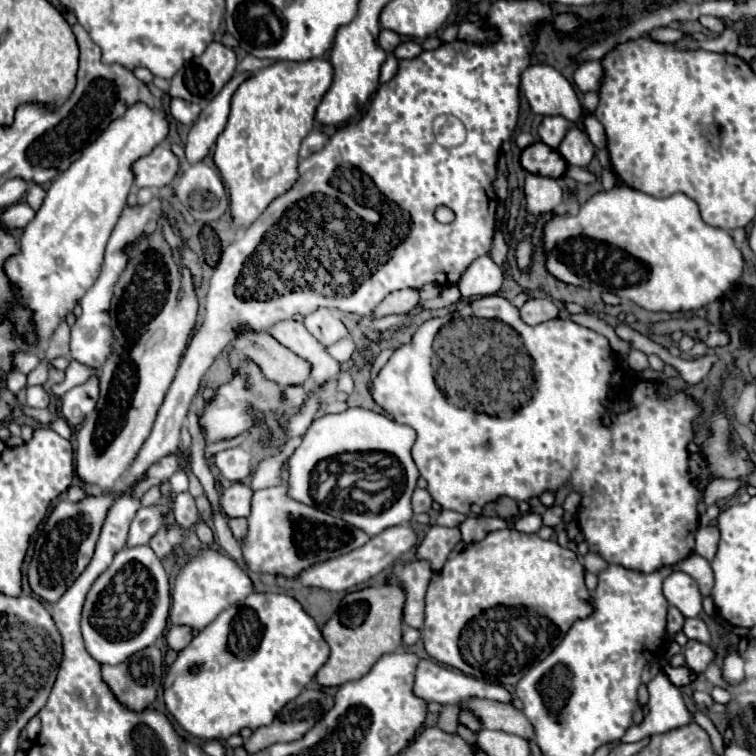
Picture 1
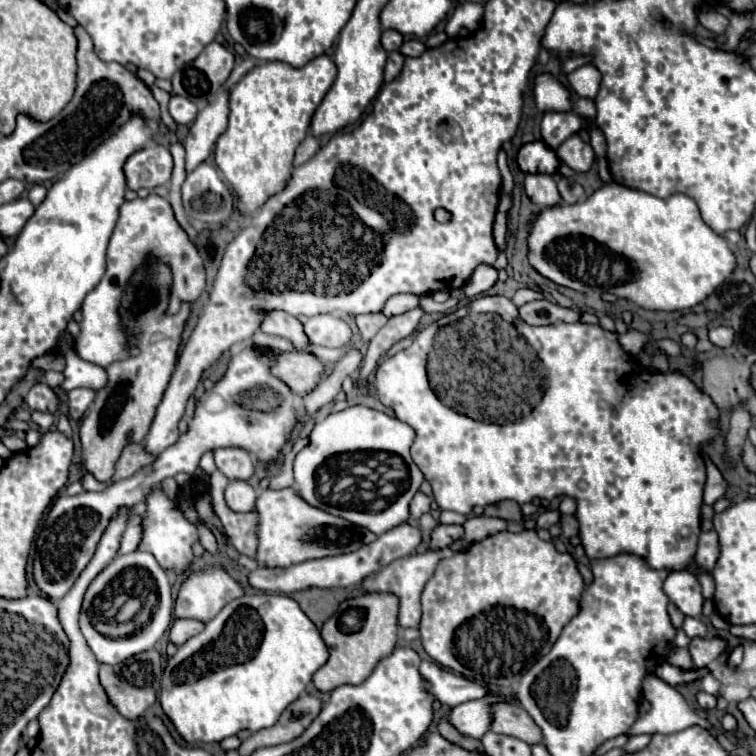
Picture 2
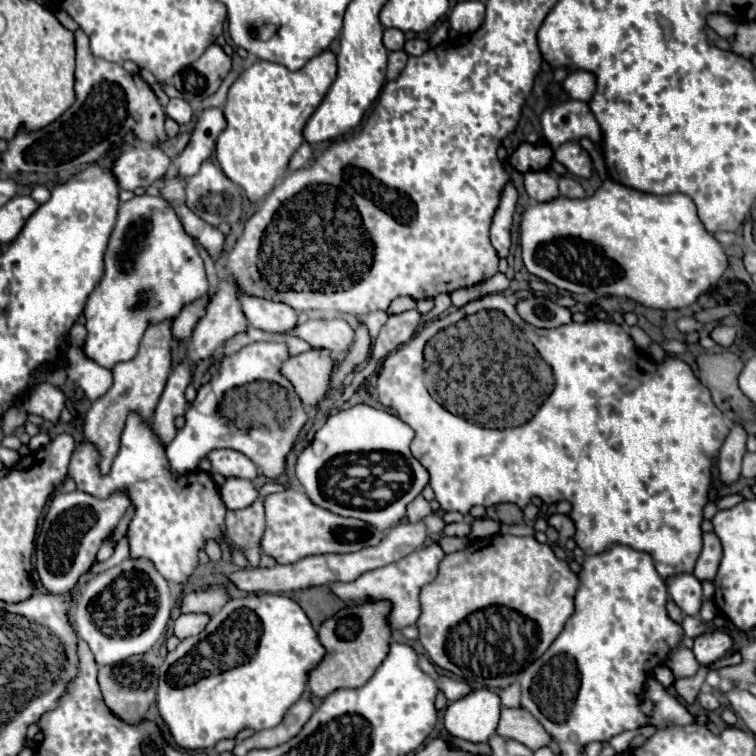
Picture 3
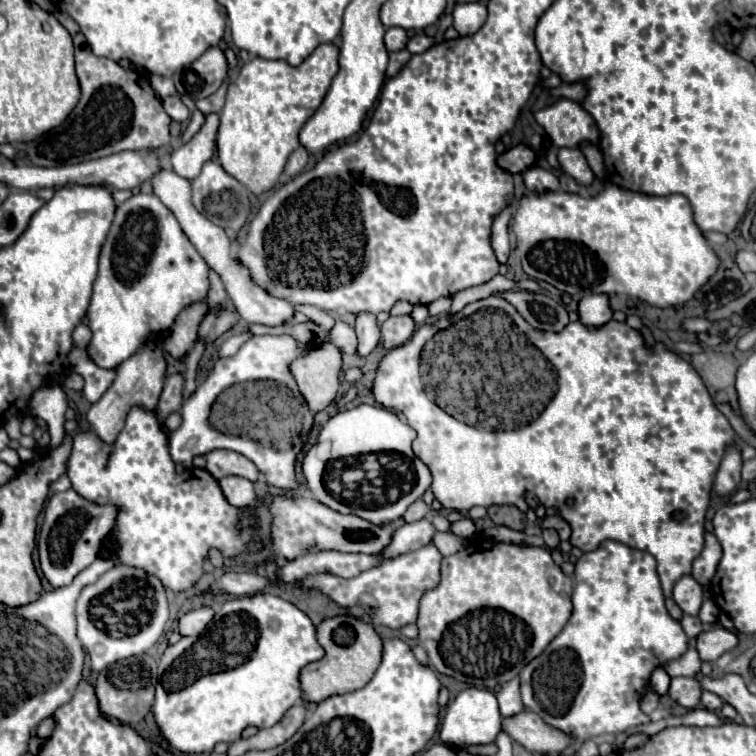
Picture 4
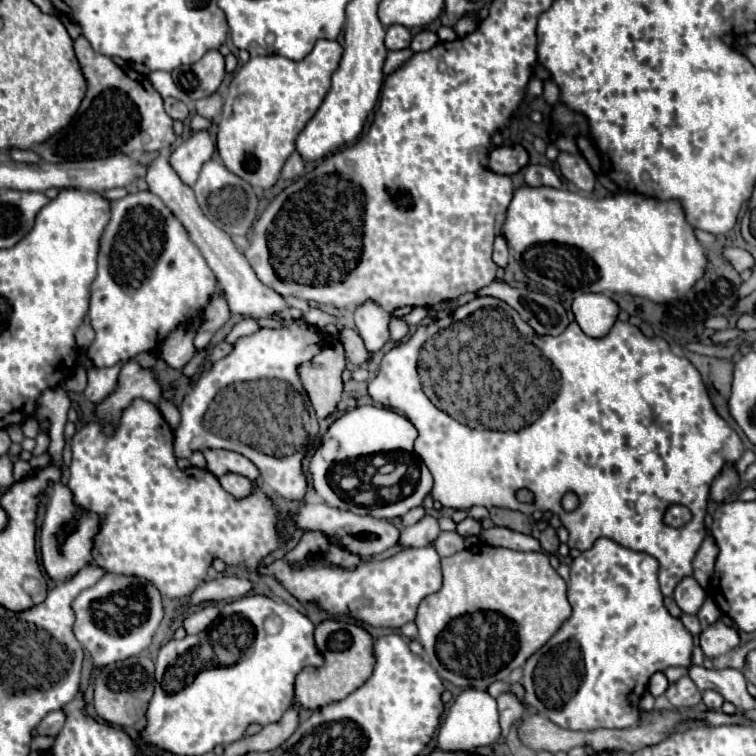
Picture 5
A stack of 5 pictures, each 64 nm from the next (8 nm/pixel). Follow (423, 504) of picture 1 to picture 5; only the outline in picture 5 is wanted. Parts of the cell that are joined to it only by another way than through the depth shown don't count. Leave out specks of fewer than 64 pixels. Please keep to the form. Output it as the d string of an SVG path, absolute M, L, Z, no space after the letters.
M418 506L418 508L412 508L410 512L406 512L404 516L402 516L402 526L412 526L412 524L416 524L418 520L422 520L424 518L424 506Z

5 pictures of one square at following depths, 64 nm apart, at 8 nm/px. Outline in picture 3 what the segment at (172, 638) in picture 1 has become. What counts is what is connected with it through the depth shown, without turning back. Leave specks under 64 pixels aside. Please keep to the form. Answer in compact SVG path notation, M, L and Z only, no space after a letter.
M180 614L178 620L174 622L174 636L178 640L184 640L188 636L196 636L206 628L208 620L210 618L206 614Z

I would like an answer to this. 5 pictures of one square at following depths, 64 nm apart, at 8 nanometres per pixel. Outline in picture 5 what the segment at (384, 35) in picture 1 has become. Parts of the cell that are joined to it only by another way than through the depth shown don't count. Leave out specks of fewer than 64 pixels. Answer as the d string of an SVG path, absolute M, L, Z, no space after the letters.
M388 26L386 30L386 48L402 50L410 46L410 32L404 26Z

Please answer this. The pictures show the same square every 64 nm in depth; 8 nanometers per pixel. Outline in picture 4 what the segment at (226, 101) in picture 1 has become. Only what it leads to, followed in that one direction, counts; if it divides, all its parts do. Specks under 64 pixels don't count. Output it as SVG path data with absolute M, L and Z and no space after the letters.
M206 114L204 118L206 118L206 122L194 134L194 138L188 144L184 144L182 148L172 152L174 172L188 180L192 180L192 178L196 178L196 174L200 174L204 162L208 162L212 158L214 148L216 148L216 134L218 134L218 126L220 126L220 118L218 118L218 114Z

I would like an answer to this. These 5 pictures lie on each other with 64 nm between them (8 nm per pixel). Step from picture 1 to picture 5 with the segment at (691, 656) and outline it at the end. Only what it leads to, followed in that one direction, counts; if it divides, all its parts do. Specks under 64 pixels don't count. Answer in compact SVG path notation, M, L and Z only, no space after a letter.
M716 620L700 634L700 648L706 658L718 658L726 654L728 650L736 648L740 642L738 632L730 626L726 626L722 620Z

